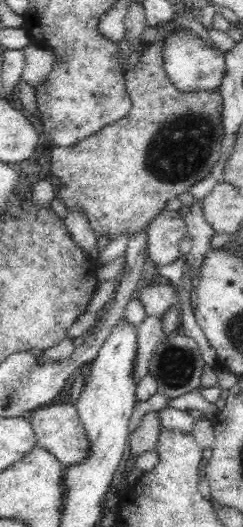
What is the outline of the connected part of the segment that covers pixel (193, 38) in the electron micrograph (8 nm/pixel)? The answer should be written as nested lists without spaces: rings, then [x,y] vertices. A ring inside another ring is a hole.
[[[182,31],[168,35],[163,40],[163,63],[168,78],[180,92],[200,92],[200,90],[216,90],[221,88],[222,78],[226,72],[225,52],[218,47],[208,47],[194,33]]]

